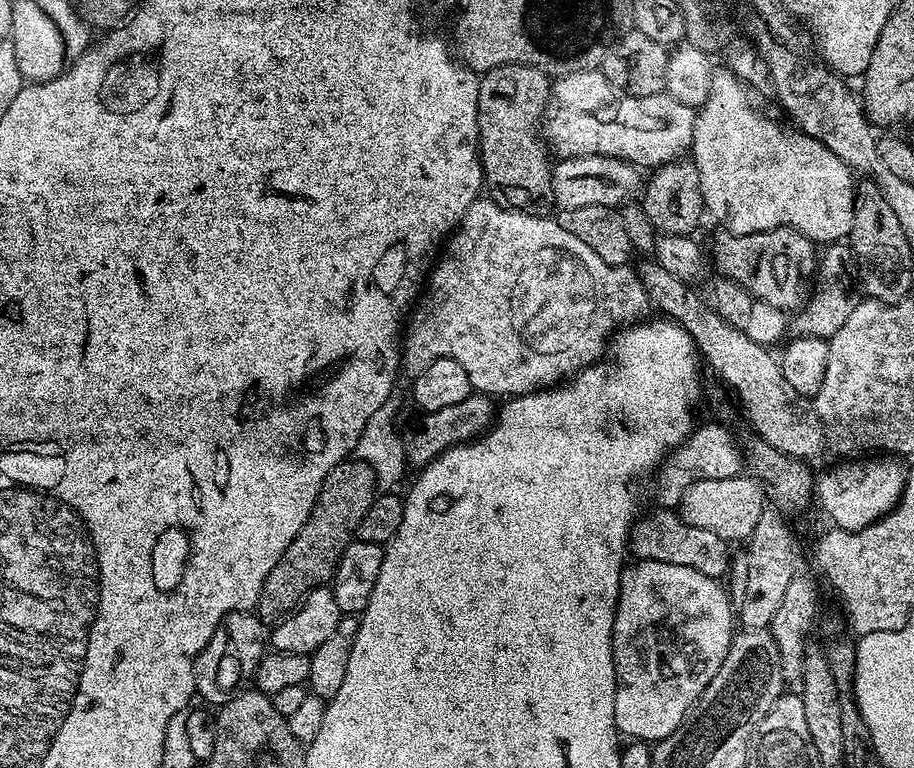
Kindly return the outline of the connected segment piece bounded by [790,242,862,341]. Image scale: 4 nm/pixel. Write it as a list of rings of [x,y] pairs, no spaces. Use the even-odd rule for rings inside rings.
[[[829,243],[819,253],[818,260],[818,279],[815,281],[814,291],[804,307],[791,317],[790,332],[793,337],[805,336],[829,341],[834,334],[838,334],[838,329],[848,321],[850,314],[854,314],[862,296],[858,291],[858,281],[852,265],[852,250],[847,243]]]

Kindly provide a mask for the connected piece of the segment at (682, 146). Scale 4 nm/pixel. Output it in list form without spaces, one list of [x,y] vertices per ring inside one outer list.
[[[591,68],[555,77],[552,84],[552,100],[554,107],[546,120],[546,144],[553,153],[557,152],[557,157],[609,156],[634,164],[640,170],[655,170],[661,164],[669,164],[691,149],[696,112],[690,106],[682,106],[682,102],[664,92],[653,96],[617,94],[603,71]]]

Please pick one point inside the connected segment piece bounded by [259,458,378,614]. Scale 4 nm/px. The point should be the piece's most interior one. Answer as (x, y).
(348, 491)

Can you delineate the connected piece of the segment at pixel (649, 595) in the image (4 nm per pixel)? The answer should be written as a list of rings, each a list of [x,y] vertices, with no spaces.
[[[636,560],[625,567],[620,576],[620,597],[612,631],[616,667],[614,722],[621,737],[655,742],[674,734],[702,690],[706,690],[710,678],[718,674],[718,666],[722,666],[734,635],[734,604],[728,601],[720,583],[717,577],[698,574],[690,566],[674,566],[670,562]]]

